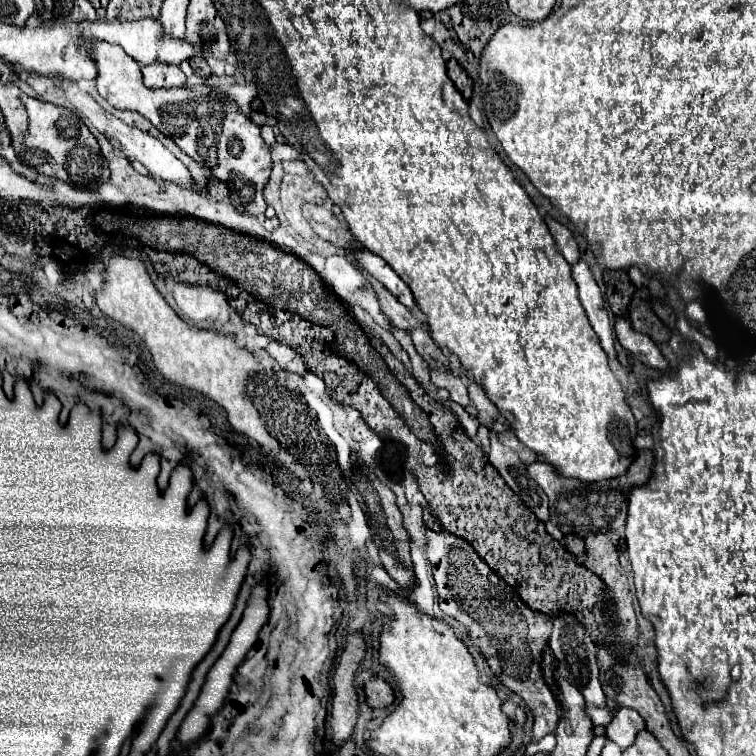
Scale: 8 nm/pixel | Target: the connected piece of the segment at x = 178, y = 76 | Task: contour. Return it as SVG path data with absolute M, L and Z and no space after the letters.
M149 64L141 68L143 82L147 82L147 88L159 90L159 88L173 88L185 84L185 74L179 70L179 66L167 66L167 64Z

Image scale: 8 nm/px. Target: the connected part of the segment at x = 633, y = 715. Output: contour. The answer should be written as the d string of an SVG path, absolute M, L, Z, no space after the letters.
M621 708L613 716L613 720L607 728L607 734L617 746L629 748L629 744L633 744L633 740L635 740L635 734L643 728L645 728L645 722L633 708Z

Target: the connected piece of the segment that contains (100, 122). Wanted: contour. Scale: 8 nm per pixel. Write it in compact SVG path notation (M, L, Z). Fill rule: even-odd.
M61 82L61 88L63 88L65 96L75 104L75 108L77 108L81 114L85 114L85 116L93 122L93 126L113 144L113 148L121 150L121 152L123 152L127 158L131 158L131 160L139 160L139 162L149 170L149 174L151 174L153 178L171 180L171 182L177 182L177 184L181 184L181 186L185 186L185 188L193 188L193 180L191 180L187 168L183 166L183 162L177 160L157 138L153 138L153 136L141 132L139 128L127 126L125 122L121 122L119 118L115 118L113 114L105 112L91 96L85 96L83 92L79 92L77 84L73 84L73 82Z

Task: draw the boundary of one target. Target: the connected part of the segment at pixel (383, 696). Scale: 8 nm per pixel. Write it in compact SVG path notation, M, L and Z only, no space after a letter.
M371 678L365 684L365 702L369 708L387 708L393 702L393 698L395 696L391 686L387 682L381 682L381 678Z

